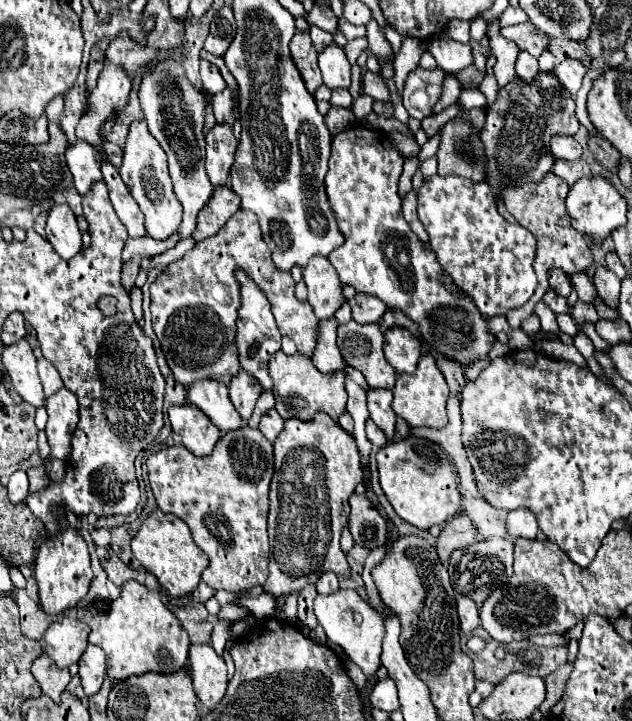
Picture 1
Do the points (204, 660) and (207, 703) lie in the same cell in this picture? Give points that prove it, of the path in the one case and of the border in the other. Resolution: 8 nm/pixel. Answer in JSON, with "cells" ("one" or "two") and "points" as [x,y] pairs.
{"cells":"one","points":[[204,682]]}

